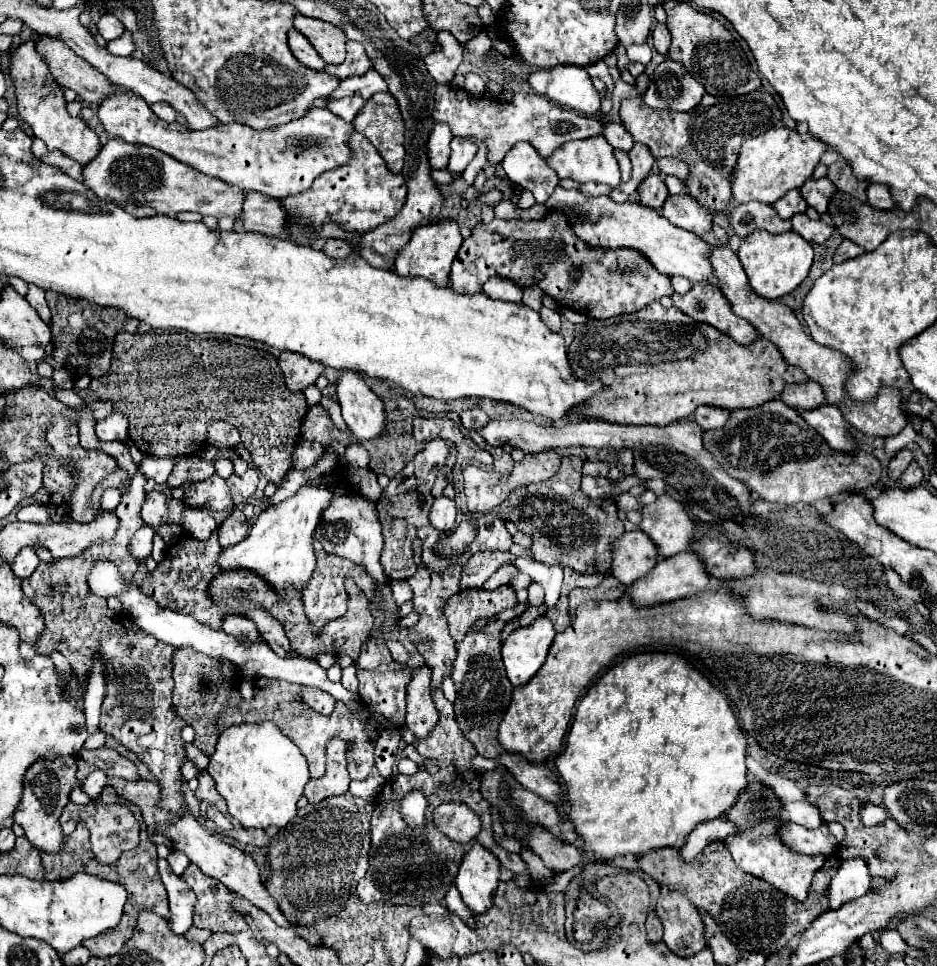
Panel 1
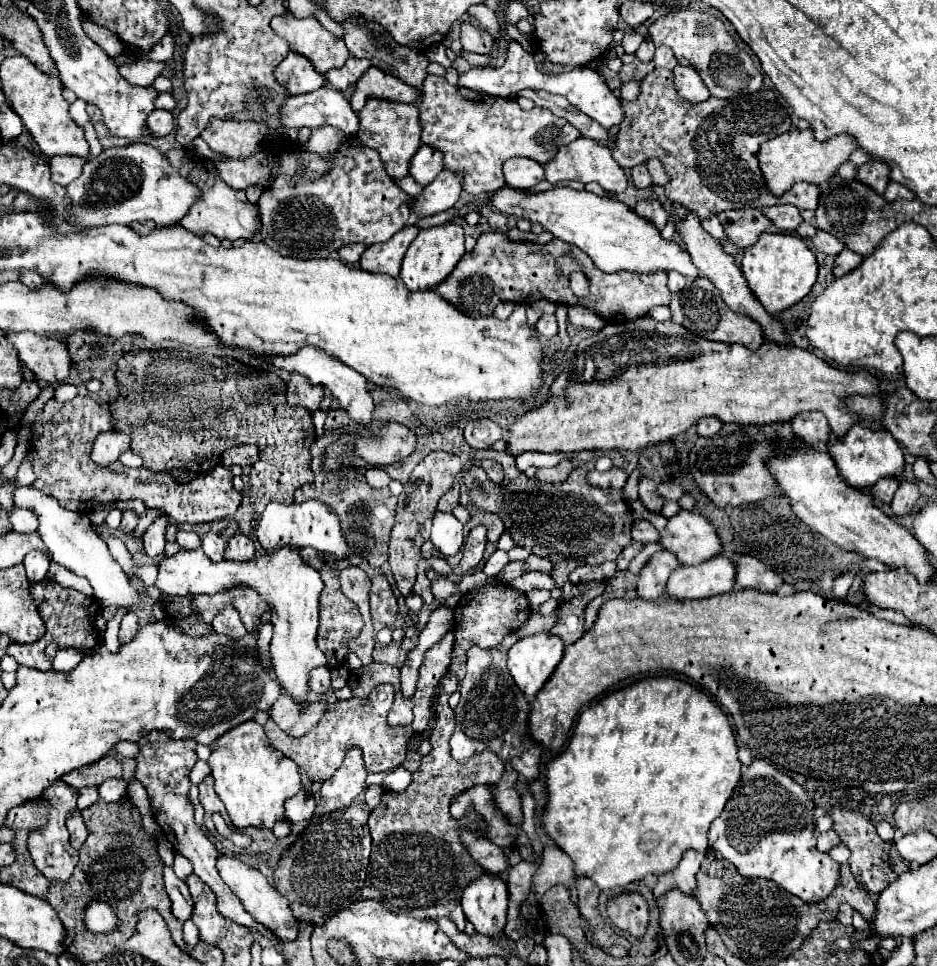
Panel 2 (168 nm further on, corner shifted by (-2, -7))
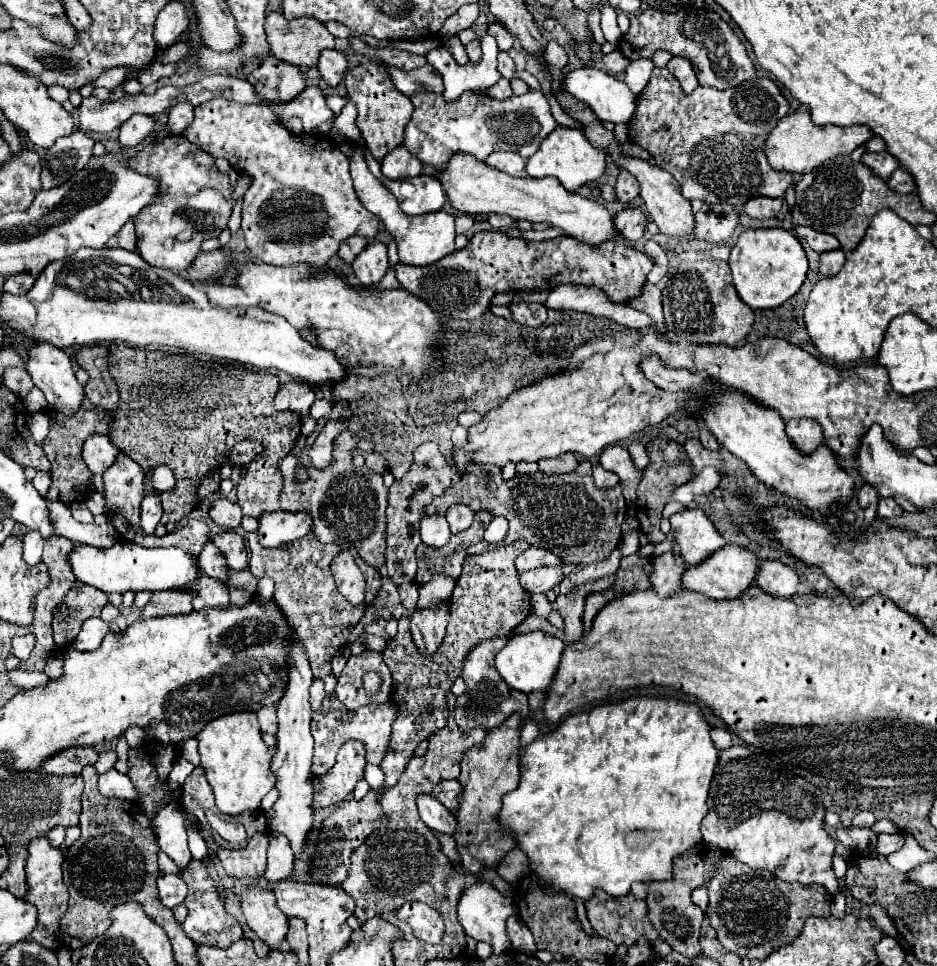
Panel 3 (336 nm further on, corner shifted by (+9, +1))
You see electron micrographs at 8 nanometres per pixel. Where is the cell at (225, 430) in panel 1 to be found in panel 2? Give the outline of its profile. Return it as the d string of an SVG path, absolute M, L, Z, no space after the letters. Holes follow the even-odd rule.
M242 444L242 446L232 446L224 450L220 464L222 466L232 466L232 464L252 466L256 460L258 460L258 448L254 444Z

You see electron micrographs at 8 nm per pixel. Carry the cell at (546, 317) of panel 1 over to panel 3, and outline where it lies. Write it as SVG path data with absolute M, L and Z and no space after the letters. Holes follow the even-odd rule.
M517 302L511 304L511 318L523 326L541 326L547 320L547 308L545 304L527 304L527 302Z

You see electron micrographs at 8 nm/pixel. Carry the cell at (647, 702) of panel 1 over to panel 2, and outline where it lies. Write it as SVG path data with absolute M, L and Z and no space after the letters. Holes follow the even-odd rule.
M654 676L654 678L642 678L636 680L630 686L624 686L606 698L598 700L596 704L588 706L573 729L568 742L568 748L548 762L546 766L546 784L548 784L548 804L546 804L546 816L542 818L546 834L574 860L574 872L592 878L602 890L624 890L630 882L642 880L648 872L652 874L664 874L678 866L682 854L688 848L694 850L706 850L708 848L708 830L712 820L722 812L728 798L732 796L734 786L740 782L740 768L742 762L738 760L738 746L734 732L730 728L728 716L722 712L722 708L706 696L702 690L694 688L688 682L676 680L672 676Z

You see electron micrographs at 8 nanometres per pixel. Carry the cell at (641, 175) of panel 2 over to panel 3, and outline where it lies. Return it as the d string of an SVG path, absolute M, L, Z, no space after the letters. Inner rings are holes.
M619 172L615 184L615 196L621 204L629 204L639 196L639 184L635 184L635 178L629 172Z

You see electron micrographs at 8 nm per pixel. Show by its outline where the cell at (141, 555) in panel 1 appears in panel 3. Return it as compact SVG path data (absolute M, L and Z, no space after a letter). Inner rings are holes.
M147 494L143 498L143 504L141 504L141 528L147 534L153 534L153 530L157 528L159 520L161 520L161 514L163 514L163 506L161 506L159 496Z

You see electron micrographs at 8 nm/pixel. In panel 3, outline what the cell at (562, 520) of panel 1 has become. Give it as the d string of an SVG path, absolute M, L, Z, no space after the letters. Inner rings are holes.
M583 460L571 474L549 476L537 472L533 476L515 476L509 484L501 480L501 470L497 468L495 476L491 476L485 484L485 490L465 490L461 480L459 484L453 480L453 486L441 494L441 512L445 514L449 506L459 502L467 504L475 512L489 510L495 516L507 518L509 526L515 530L509 530L503 544L527 540L531 546L541 546L557 556L563 556L563 564L595 564L607 558L611 550L619 546L621 524L627 510L621 486L615 486L613 490L595 488L591 478L591 462L587 460ZM563 504L567 506L567 522L563 520L563 512L559 512L559 506Z

